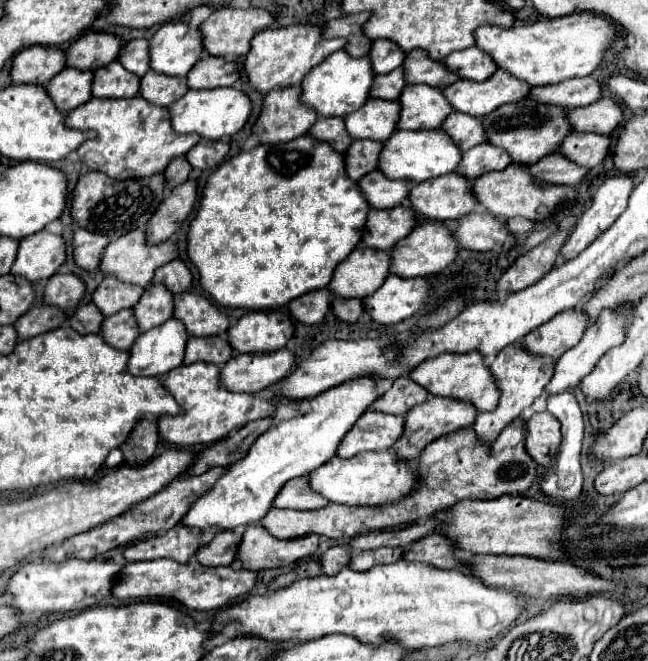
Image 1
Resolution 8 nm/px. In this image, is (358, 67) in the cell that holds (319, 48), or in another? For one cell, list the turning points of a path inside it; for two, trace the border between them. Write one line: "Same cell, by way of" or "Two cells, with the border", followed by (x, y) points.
Two cells, with the border (300, 85), (303, 78), (329, 54), (344, 49)

